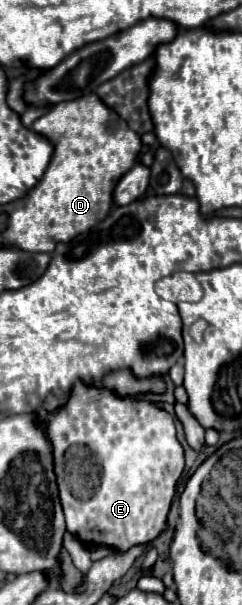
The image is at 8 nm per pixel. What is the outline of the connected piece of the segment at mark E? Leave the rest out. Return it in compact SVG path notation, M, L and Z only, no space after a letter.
M76 383L62 407L44 413L44 417L34 417L34 421L44 427L44 433L52 443L54 471L66 529L78 537L84 547L94 549L98 545L108 545L126 551L132 545L154 541L166 529L166 515L176 491L176 481L184 469L184 453L176 439L174 417L168 411L140 399L138 395L120 397L106 387Z

